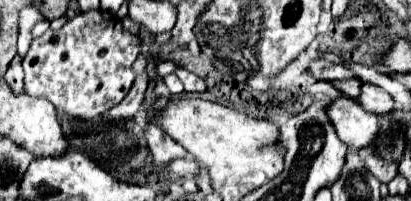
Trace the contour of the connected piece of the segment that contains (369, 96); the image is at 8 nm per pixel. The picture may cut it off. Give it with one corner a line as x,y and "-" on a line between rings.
362,84
362,94
358,96
360,104
366,112
374,114
386,114
394,110
394,100
388,92
384,92
380,86
374,84

